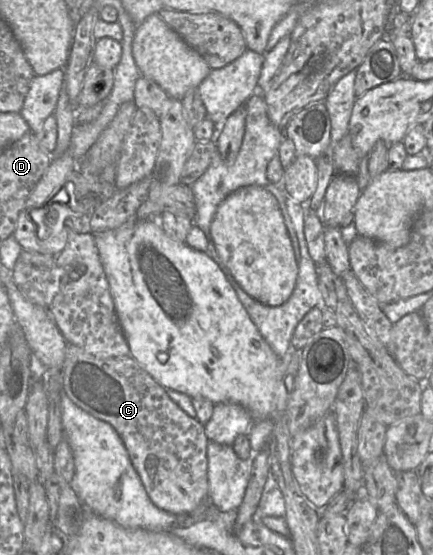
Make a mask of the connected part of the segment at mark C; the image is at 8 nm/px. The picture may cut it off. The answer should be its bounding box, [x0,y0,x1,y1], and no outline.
[62,343,208,515]

